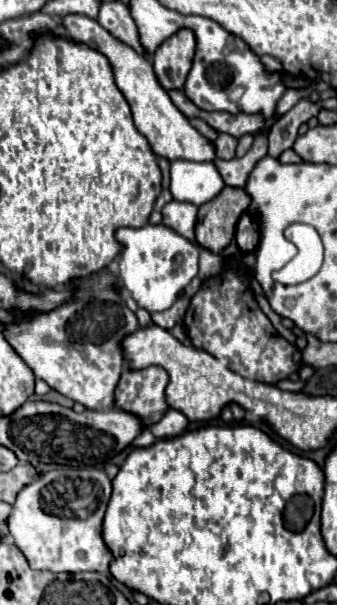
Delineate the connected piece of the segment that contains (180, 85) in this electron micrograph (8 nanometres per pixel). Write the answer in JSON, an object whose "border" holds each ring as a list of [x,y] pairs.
{"border":[[[180,29],[176,35],[166,39],[154,53],[152,57],[154,73],[166,91],[184,89],[186,77],[192,67],[194,47],[196,47],[196,41],[192,31]]]}

